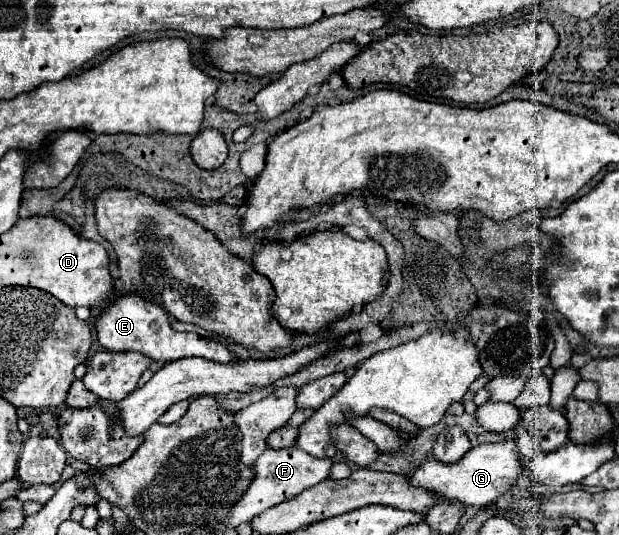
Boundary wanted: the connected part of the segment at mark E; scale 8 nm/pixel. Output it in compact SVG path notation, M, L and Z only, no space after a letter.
M128 294L118 298L112 306L108 306L98 322L96 322L96 330L98 330L98 340L106 350L112 352L140 352L142 356L150 358L156 364L168 364L180 358L206 358L218 364L228 364L234 360L234 356L228 352L226 346L218 344L216 340L206 340L198 334L186 334L186 332L176 332L172 330L170 322L168 322L168 314L152 302L142 300L136 294Z

